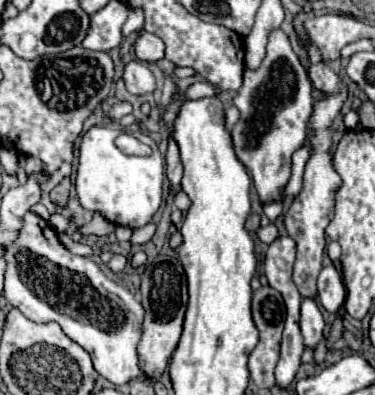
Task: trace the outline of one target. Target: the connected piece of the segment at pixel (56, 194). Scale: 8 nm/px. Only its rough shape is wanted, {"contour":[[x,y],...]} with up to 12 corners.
{"contour":[[64,179],[50,191],[52,203],[64,207],[68,203],[70,181]]}

